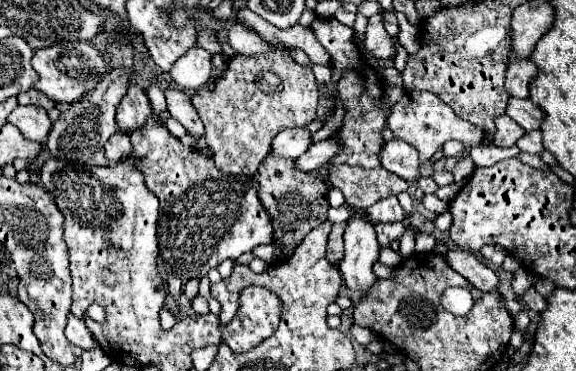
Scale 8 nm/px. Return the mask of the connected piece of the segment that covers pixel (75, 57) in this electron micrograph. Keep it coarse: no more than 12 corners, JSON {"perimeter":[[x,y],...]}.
{"perimeter":[[83,41],[37,49],[33,85],[73,103],[109,71]]}

